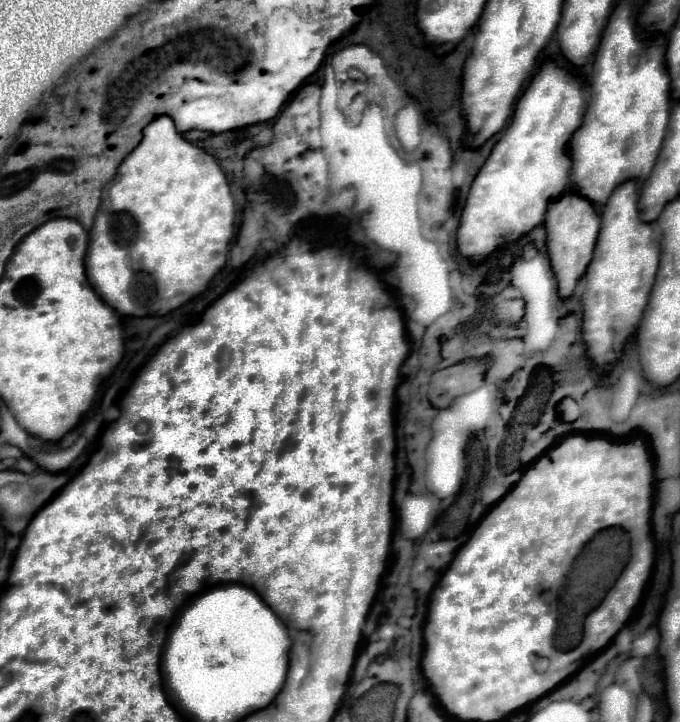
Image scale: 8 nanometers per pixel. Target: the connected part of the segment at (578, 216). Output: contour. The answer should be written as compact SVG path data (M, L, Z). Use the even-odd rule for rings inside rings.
M568 191L560 199L550 203L550 207L546 211L544 227L546 227L546 249L550 255L552 271L556 271L556 279L560 283L560 297L568 299L574 293L578 279L584 275L584 271L592 259L596 235L600 229L600 215L588 199Z

